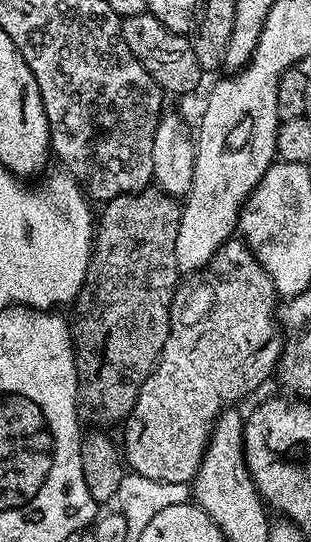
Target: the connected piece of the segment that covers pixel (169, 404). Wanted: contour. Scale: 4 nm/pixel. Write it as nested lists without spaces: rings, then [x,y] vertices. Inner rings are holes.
[[[231,238],[225,240],[225,242],[220,246],[220,250],[216,252],[210,261],[204,265],[203,268],[198,269],[196,272],[191,272],[189,275],[185,277],[179,283],[178,287],[174,289],[174,297],[172,298],[172,306],[170,307],[170,333],[168,334],[168,342],[164,342],[164,350],[160,354],[160,358],[158,359],[158,364],[152,370],[152,374],[143,382],[140,386],[140,394],[136,398],[136,406],[132,406],[132,410],[130,411],[130,415],[126,417],[124,421],[124,429],[126,428],[126,433],[123,434],[121,443],[124,445],[124,460],[125,463],[128,465],[129,471],[136,475],[143,475],[144,478],[150,479],[158,479],[160,482],[166,483],[184,483],[189,485],[191,481],[193,481],[194,475],[198,472],[198,467],[200,466],[200,462],[204,458],[204,454],[206,453],[206,444],[210,441],[210,431],[214,429],[214,421],[218,419],[219,416],[222,415],[224,409],[227,406],[233,405],[230,404],[233,402],[237,396],[242,396],[245,394],[246,391],[254,392],[257,390],[258,387],[261,386],[262,383],[265,382],[269,376],[273,377],[275,375],[277,366],[278,366],[278,359],[282,356],[282,341],[284,339],[284,333],[280,327],[280,321],[276,315],[278,309],[280,307],[280,297],[278,291],[274,289],[274,283],[272,282],[272,278],[266,271],[264,270],[264,266],[260,266],[260,262],[256,258],[256,254],[252,254],[252,250],[246,245],[246,241],[241,238]]]

